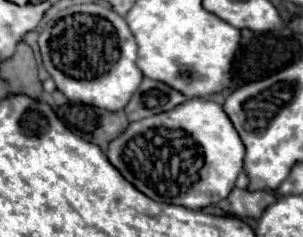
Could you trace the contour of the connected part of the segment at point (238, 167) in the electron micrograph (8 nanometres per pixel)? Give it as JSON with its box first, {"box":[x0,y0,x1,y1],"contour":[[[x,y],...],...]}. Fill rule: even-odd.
{"box":[106,99,244,209],"contour":[[[188,99],[182,107],[130,123],[106,153],[108,161],[146,197],[162,203],[204,209],[224,199],[242,171],[244,145],[218,103]]]}

